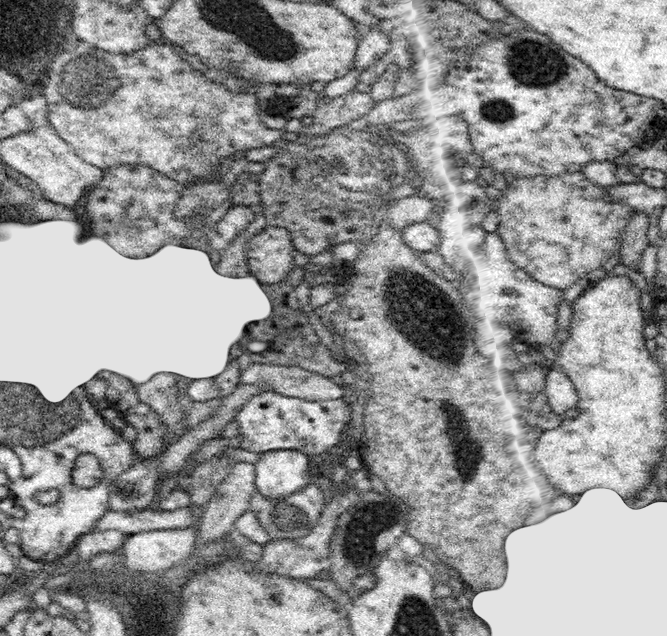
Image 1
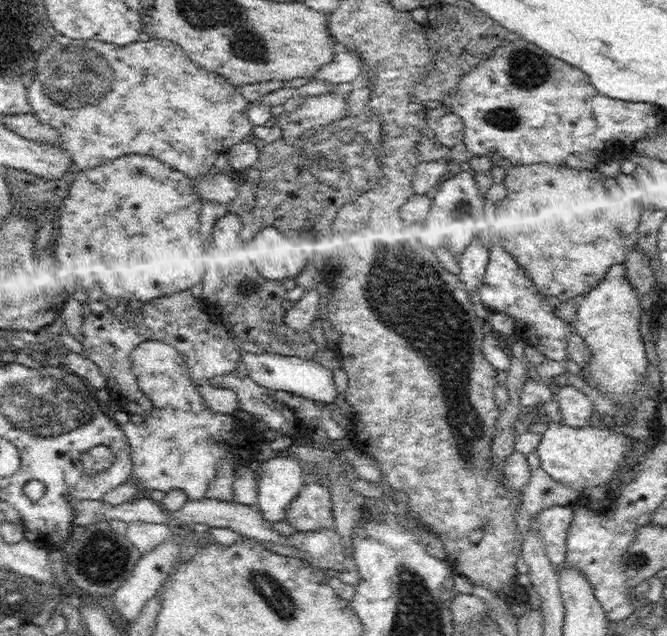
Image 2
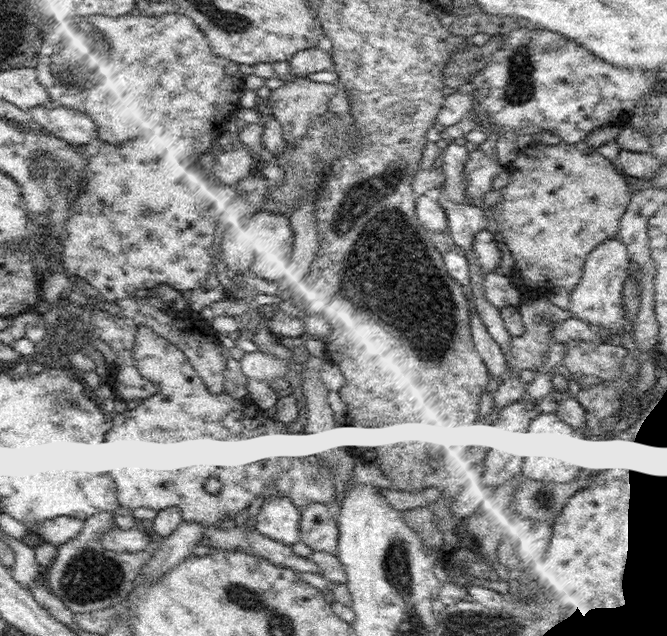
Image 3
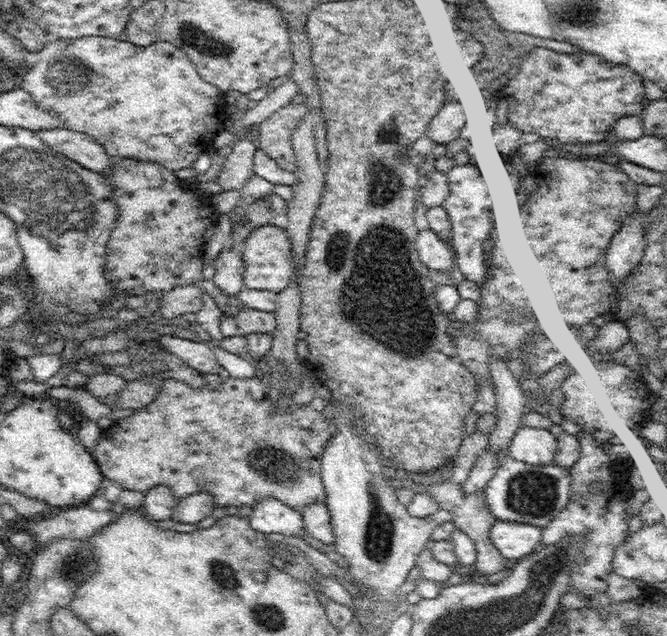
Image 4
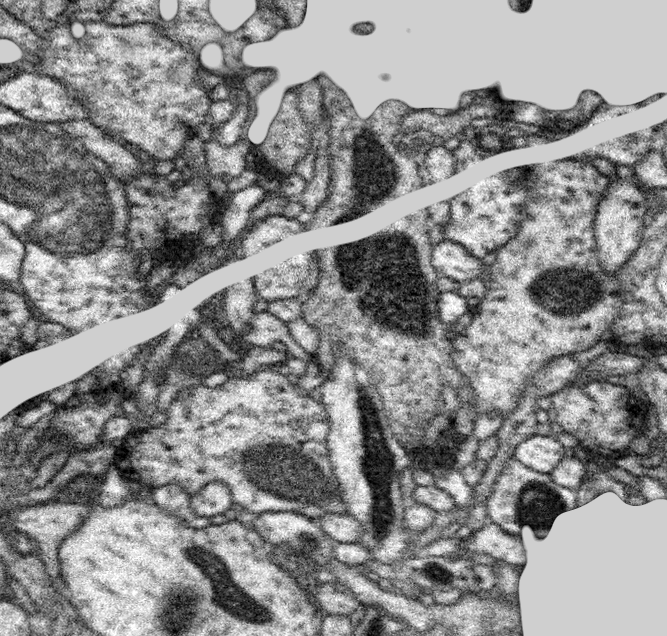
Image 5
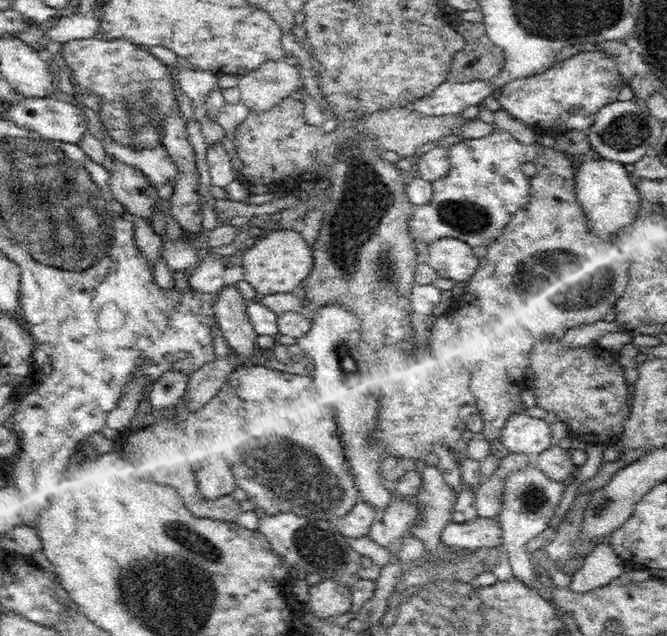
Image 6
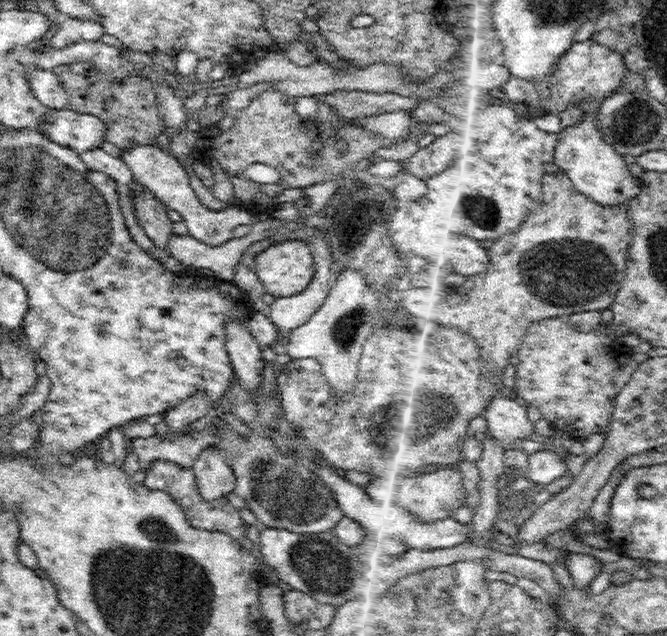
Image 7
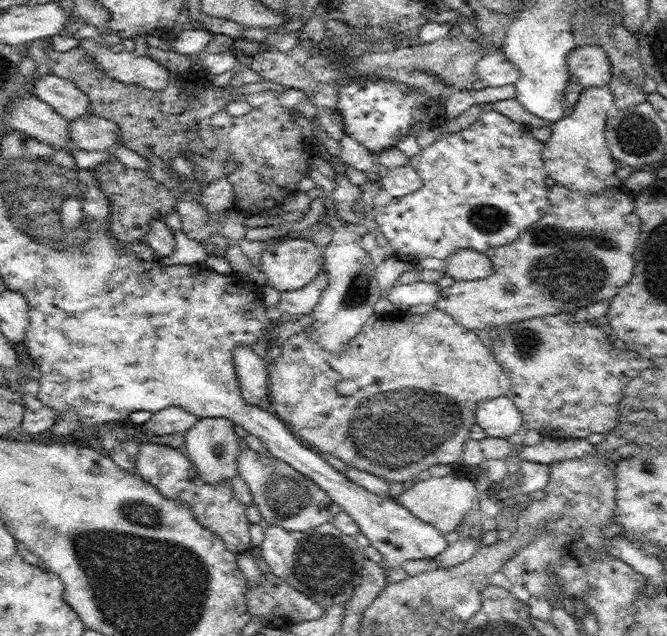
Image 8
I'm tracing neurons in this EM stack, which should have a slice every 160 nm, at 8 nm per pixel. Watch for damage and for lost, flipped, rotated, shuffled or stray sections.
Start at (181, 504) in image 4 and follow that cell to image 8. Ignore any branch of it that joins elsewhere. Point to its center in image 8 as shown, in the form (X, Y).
(211, 445)

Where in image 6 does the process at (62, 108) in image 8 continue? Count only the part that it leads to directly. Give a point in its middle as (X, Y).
(23, 68)

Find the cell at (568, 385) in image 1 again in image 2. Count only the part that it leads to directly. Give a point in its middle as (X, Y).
(576, 409)

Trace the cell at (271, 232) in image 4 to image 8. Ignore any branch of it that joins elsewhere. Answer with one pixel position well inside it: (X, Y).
(291, 264)

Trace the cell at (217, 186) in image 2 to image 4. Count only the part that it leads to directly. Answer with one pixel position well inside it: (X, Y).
(238, 169)

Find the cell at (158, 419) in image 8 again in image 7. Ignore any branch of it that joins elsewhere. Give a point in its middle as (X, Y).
(179, 418)

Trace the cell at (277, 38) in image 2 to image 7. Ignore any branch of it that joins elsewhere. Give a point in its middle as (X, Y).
(159, 12)

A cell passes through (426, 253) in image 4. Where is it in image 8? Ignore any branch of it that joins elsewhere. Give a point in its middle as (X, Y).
(464, 265)

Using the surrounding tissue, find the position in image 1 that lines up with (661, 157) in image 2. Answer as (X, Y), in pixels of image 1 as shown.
(666, 151)

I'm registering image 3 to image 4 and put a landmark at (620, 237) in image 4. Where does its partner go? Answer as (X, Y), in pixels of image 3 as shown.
(604, 230)

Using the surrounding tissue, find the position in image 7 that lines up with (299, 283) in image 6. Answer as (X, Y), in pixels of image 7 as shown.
(303, 286)

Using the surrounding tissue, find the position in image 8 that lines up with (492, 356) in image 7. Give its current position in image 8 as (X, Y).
(491, 361)

